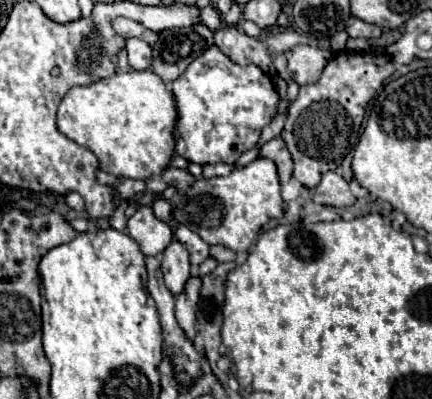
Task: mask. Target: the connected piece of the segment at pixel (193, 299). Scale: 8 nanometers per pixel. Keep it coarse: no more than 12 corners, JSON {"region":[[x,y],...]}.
{"region":[[191,278],[177,296],[175,316],[187,340],[197,336],[195,308],[201,278]]}

